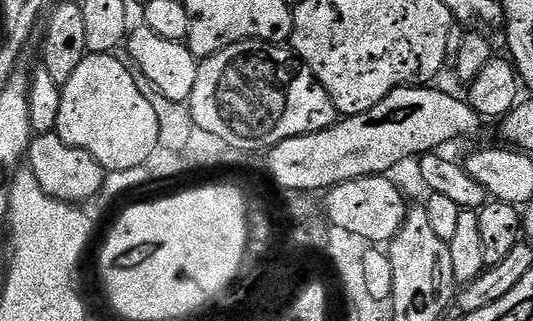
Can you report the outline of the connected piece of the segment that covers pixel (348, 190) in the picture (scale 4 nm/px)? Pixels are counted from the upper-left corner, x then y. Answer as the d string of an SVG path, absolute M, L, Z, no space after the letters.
M387 175L367 176L357 180L347 180L327 189L322 203L326 219L333 229L342 229L364 238L372 246L387 245L404 225L409 205L404 204L404 196L394 181Z

